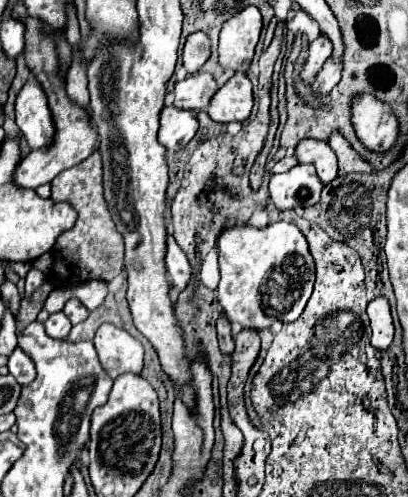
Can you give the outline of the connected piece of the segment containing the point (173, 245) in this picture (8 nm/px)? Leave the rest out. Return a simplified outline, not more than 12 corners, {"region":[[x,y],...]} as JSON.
{"region":[[167,236],[167,274],[177,290],[191,278],[185,252]]}

